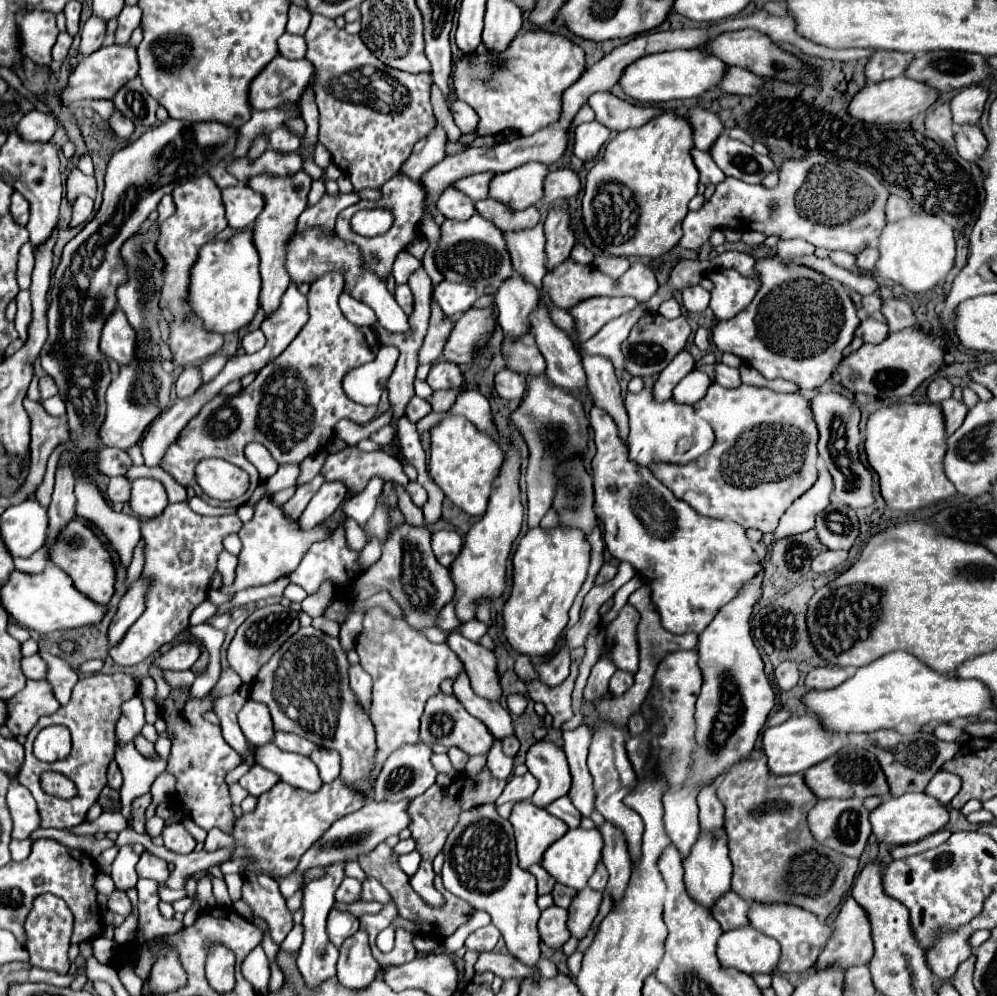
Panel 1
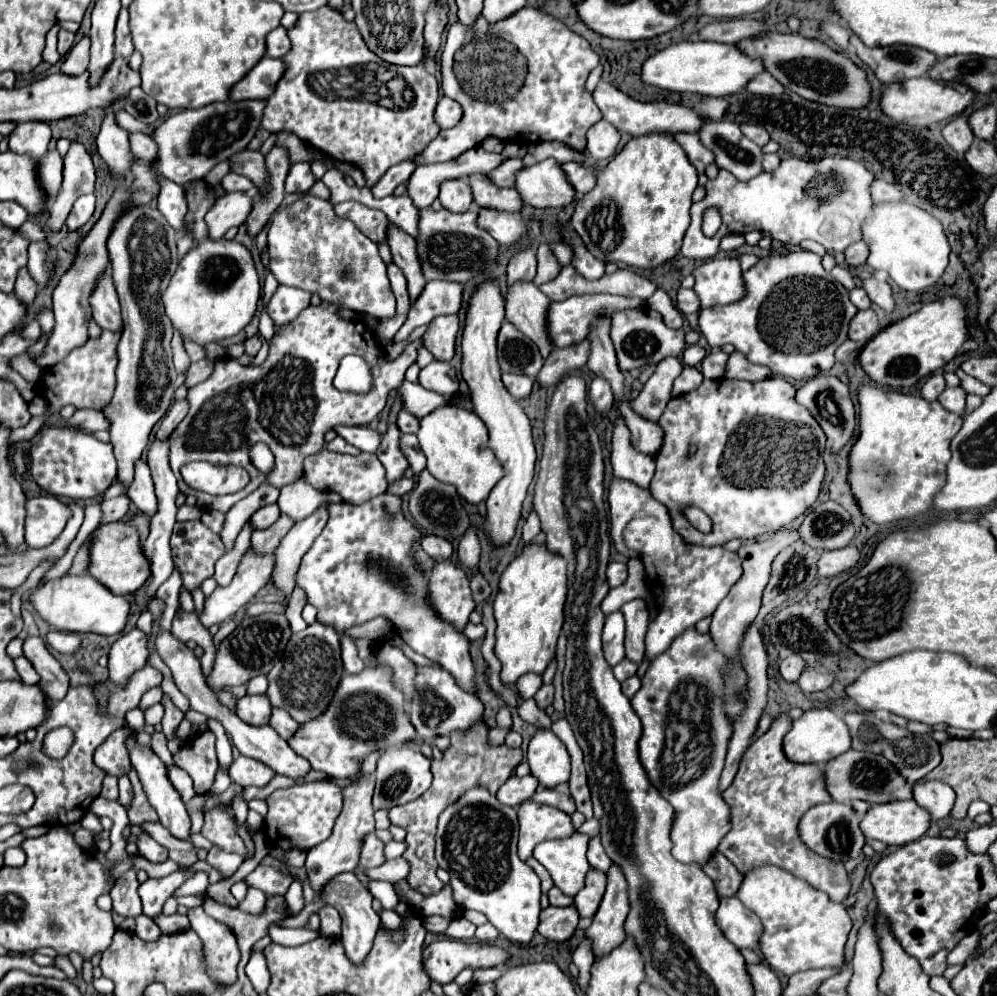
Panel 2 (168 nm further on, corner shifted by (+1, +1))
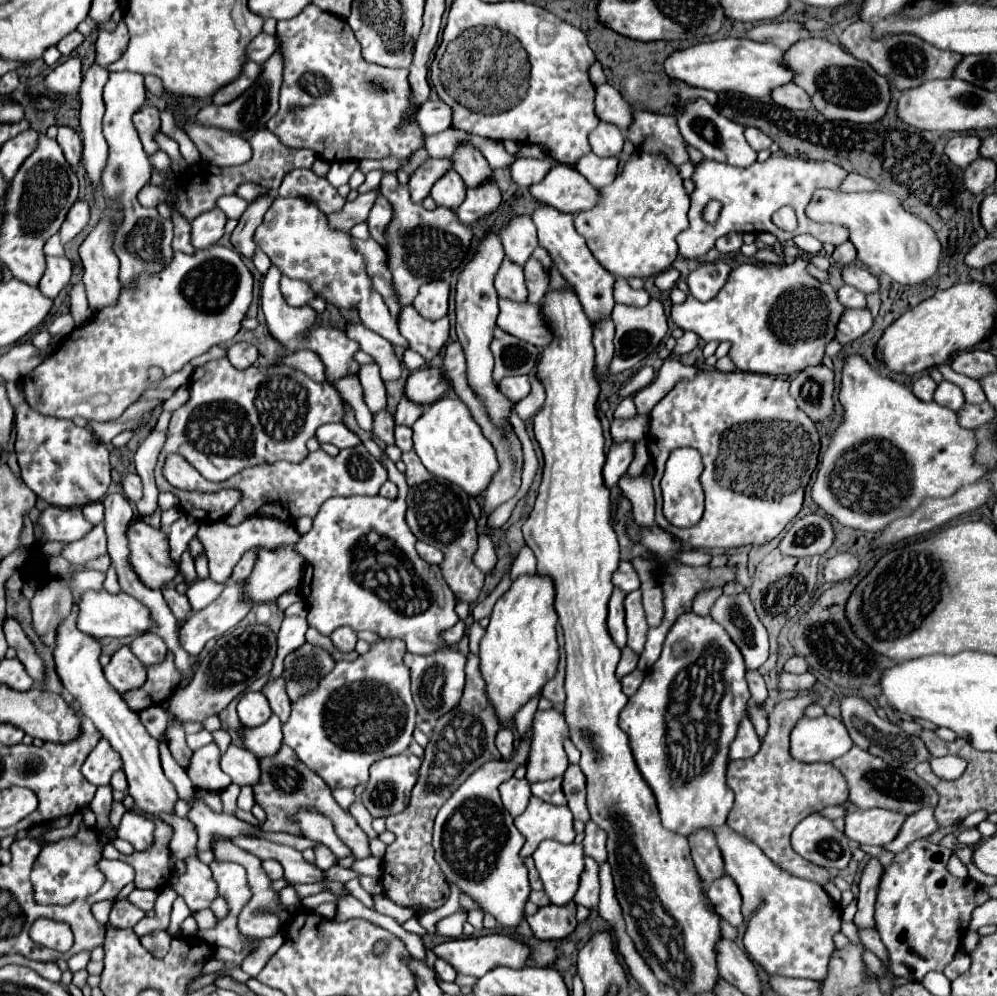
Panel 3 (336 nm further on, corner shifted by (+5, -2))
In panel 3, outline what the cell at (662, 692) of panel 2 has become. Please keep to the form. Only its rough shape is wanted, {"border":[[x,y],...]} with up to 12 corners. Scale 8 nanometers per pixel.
{"border":[[684,613],[620,713],[664,827],[726,821],[740,649]]}

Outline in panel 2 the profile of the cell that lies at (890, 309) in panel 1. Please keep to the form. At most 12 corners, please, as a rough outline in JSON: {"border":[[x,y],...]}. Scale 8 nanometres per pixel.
{"border":[[864,280],[868,298],[892,314],[894,304],[888,282]]}

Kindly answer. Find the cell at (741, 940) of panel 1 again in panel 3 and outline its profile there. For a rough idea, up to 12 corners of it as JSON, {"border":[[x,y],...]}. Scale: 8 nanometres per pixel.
{"border":[[730,875],[706,891],[716,911],[734,927],[742,923],[742,899]]}

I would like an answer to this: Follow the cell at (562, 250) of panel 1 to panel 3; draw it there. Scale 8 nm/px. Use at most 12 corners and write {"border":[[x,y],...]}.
{"border":[[542,263],[524,265],[526,303],[540,305],[550,283]]}

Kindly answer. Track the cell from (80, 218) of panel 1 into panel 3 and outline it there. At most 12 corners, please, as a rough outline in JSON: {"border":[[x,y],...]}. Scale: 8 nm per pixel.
{"border":[[76,201],[60,229],[62,243],[88,225],[88,203]]}

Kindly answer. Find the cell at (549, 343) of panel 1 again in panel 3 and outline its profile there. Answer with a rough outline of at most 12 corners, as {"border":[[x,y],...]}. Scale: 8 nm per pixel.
{"border":[[504,257],[494,285],[500,297],[524,303],[522,267]]}

